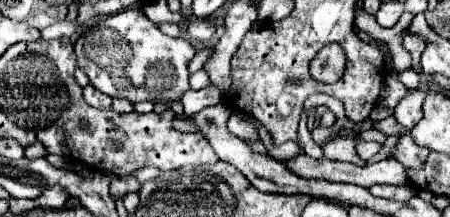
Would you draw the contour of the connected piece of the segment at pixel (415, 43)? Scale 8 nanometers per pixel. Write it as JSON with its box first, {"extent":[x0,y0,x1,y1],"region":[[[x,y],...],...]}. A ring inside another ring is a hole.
{"extent":[403,35,425,73],"region":[[[415,35],[403,37],[403,47],[411,53],[411,69],[417,73],[421,73],[421,55],[423,55],[421,51],[425,49],[423,45],[425,45],[425,39],[421,39],[421,37],[415,37]]]}

